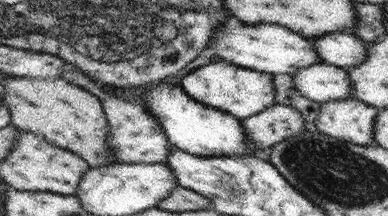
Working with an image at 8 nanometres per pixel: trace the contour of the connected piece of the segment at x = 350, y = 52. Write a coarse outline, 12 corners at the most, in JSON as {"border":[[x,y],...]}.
{"border":[[350,32],[309,38],[323,63],[349,68],[366,45]]}

